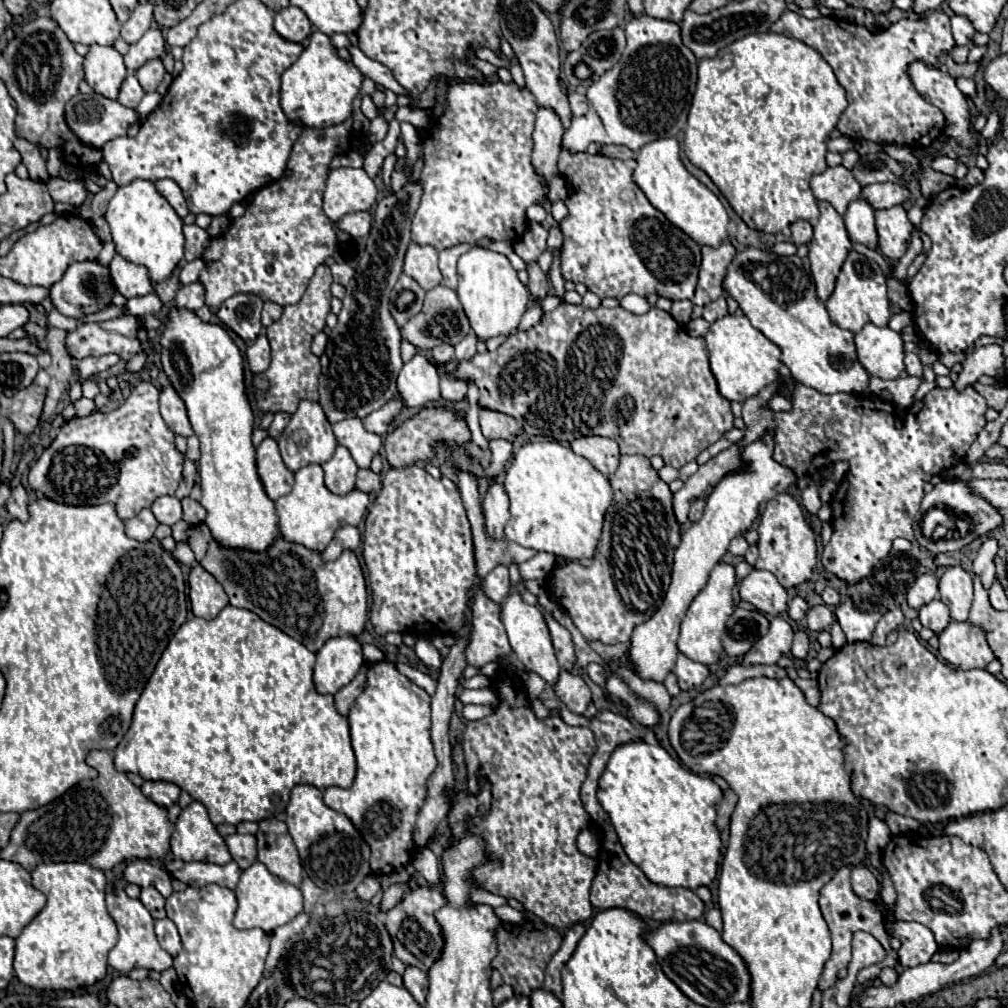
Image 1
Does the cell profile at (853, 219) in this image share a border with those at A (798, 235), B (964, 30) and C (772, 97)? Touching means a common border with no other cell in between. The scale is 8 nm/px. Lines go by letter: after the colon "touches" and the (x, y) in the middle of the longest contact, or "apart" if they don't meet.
A: apart
B: apart
C: apart

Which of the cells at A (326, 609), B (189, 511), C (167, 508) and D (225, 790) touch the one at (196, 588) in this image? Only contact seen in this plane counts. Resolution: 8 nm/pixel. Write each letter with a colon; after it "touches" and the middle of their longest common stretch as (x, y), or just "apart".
A: touches (216, 580)
B: apart
C: apart
D: touches (211, 618)

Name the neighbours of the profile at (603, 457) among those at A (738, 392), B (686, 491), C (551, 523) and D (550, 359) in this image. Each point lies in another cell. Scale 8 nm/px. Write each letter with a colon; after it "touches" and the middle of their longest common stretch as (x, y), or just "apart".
A: apart
B: apart
C: touches (588, 462)
D: touches (599, 436)

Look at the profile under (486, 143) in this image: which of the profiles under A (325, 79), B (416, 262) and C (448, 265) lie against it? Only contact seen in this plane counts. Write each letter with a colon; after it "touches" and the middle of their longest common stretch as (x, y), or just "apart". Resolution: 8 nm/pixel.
A: apart
B: touches (425, 244)
C: touches (457, 244)

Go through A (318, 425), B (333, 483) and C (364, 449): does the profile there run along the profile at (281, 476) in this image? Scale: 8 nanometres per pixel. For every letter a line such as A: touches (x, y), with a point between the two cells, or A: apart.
A: touches (282, 458)
B: apart
C: apart

